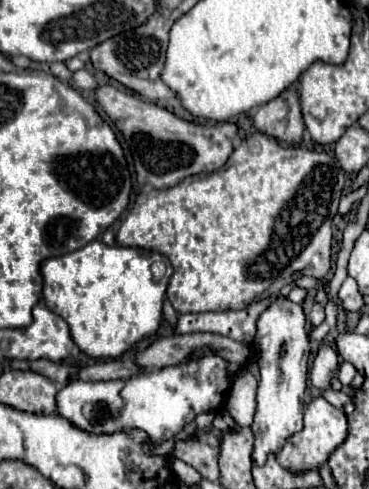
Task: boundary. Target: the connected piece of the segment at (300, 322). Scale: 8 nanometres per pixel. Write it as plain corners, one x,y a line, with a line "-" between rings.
276,299
258,319
258,333
254,337
254,347
260,353
260,383
258,383
258,409
254,415
254,463
266,463
268,453
282,449
282,441
302,429
304,411
304,389
306,389
306,361
310,355
306,317
298,303
288,299

